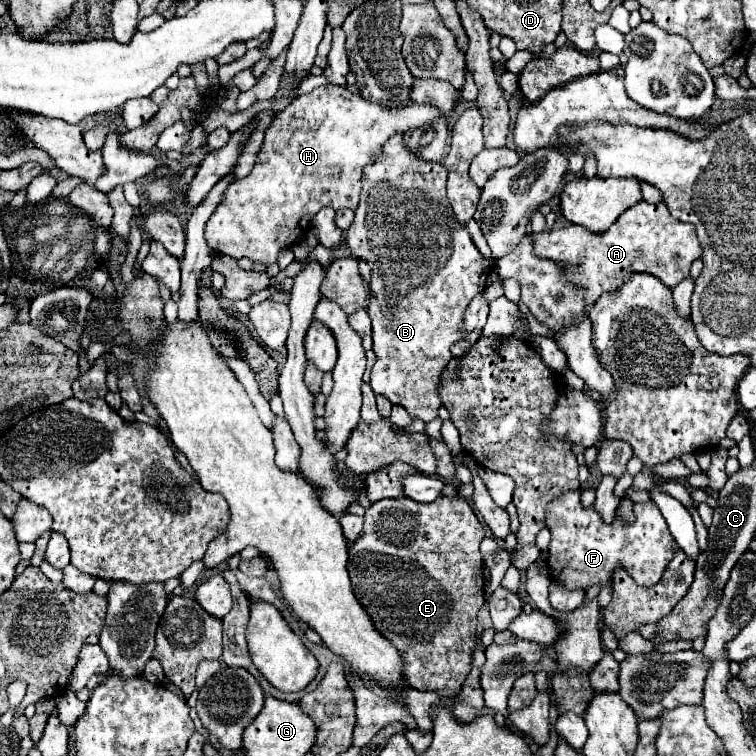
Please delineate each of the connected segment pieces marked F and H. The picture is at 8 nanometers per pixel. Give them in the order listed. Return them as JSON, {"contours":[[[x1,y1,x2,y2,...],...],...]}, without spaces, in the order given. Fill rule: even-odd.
{"contours":[[[581,489,567,491,547,505,545,523,551,531,549,543,549,575,553,581,561,583,565,589,589,589,593,585,611,585,615,569,623,567,637,585,653,587,661,581,673,553,677,551,677,541,667,529,667,523,653,501,633,503,635,523,621,521,615,515,613,523,605,523,601,515,591,507,581,505]],[[323,85,297,97,291,105,275,115,271,129,265,133,265,141,257,153,251,173,243,179,237,179,231,189,227,189,223,205,219,205,219,209,215,209,211,215,205,229,209,249,233,259,249,257,253,263,265,267,275,263,283,247,291,247,303,237,311,217,321,207,333,207,339,211,345,207,355,209,359,205,361,171,367,163,371,163,375,151,381,149,391,135,407,133,409,129,425,125,439,115,439,109,419,103,411,103,399,109,383,109,371,101,363,101,359,93,351,93,347,87,335,85]]]}

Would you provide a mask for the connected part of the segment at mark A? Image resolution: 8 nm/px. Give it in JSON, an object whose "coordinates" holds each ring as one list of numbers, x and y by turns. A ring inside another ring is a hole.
{"coordinates":[[639,201,631,205,621,217,601,235,589,233,587,229,579,225,569,225,563,229,553,229,553,231,541,231,541,233,531,233,531,243,533,243,533,253,541,259,551,259,555,263,565,265,567,279,577,285,577,289,585,289,585,303,593,305,601,293,605,291,617,291,619,285,625,285,633,273,649,273,663,281,669,289,673,289,677,283,681,283,685,277,689,277,691,263,701,257,701,245,695,233,695,227,691,223,683,223,675,217,671,217,667,205,663,203,647,203]]}

